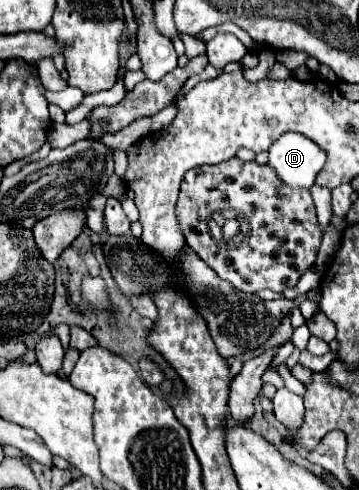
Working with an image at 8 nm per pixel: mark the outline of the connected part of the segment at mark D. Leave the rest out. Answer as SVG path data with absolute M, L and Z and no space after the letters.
M287 132L269 148L269 166L281 182L297 190L309 190L325 164L325 152L307 136Z

